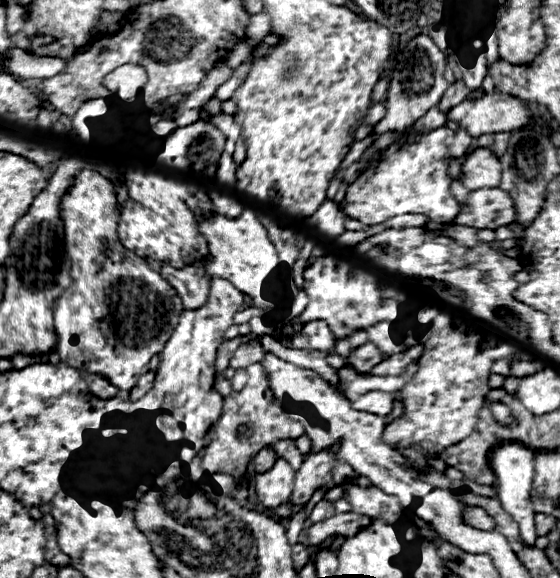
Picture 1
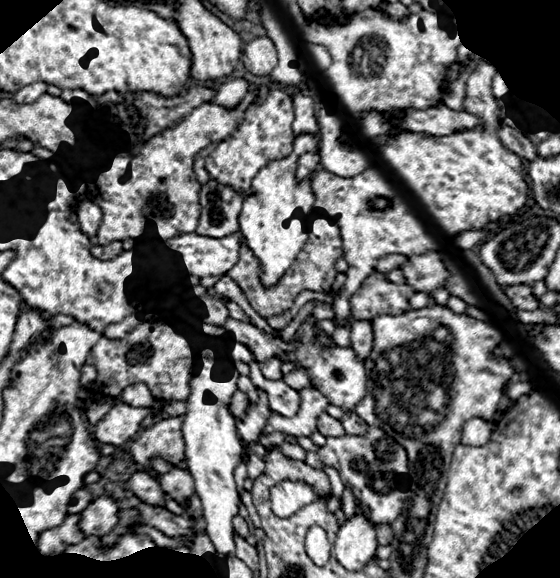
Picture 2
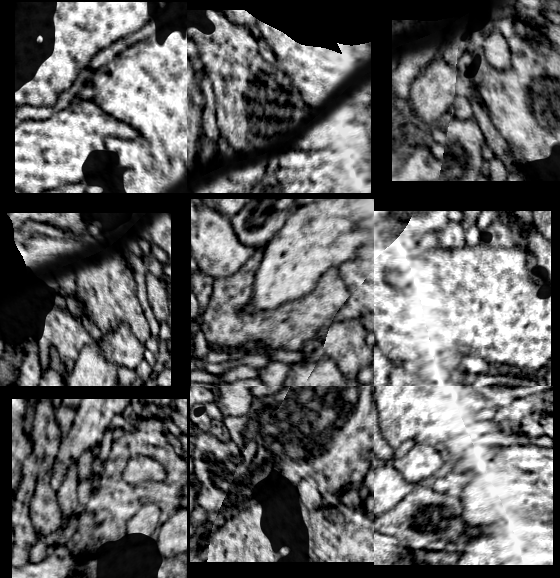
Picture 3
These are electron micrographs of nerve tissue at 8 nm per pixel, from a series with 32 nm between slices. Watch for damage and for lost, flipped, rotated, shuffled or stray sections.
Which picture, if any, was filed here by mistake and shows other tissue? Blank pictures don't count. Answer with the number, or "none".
none

